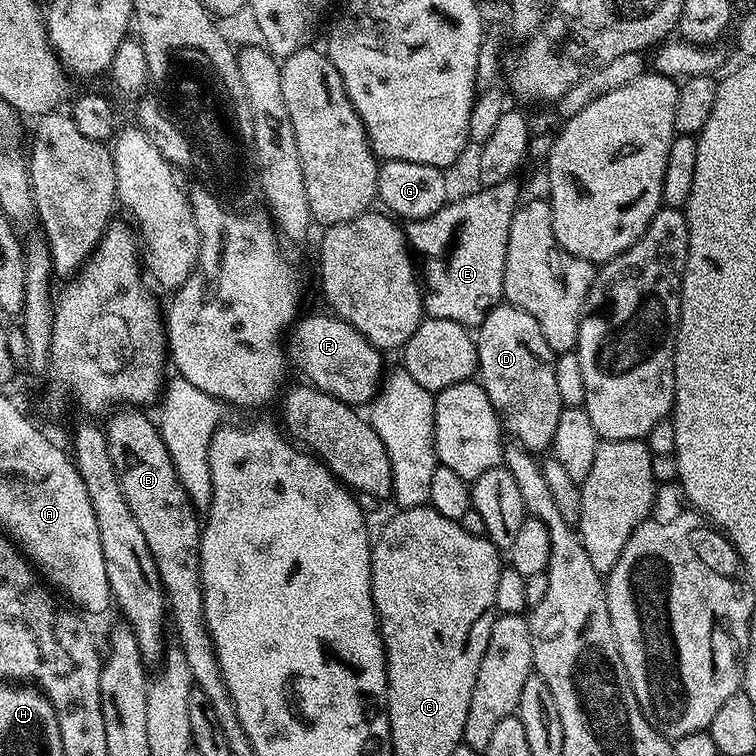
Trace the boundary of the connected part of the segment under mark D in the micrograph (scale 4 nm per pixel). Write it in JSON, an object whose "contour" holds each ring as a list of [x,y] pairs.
{"contour":[[[501,302],[486,314],[474,336],[474,364],[478,369],[478,382],[486,390],[490,402],[505,433],[513,441],[521,444],[533,454],[547,449],[554,438],[554,426],[558,426],[558,414],[562,407],[558,398],[558,386],[554,383],[556,361],[552,347],[546,342],[538,322],[526,310],[516,308],[507,302]]]}

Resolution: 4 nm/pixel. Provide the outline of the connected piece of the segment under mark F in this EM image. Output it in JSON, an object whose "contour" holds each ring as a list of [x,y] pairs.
{"contour":[[[335,314],[297,319],[286,336],[286,352],[300,367],[303,378],[313,388],[319,388],[351,406],[367,405],[376,399],[386,367],[380,361],[378,349],[354,326]]]}

